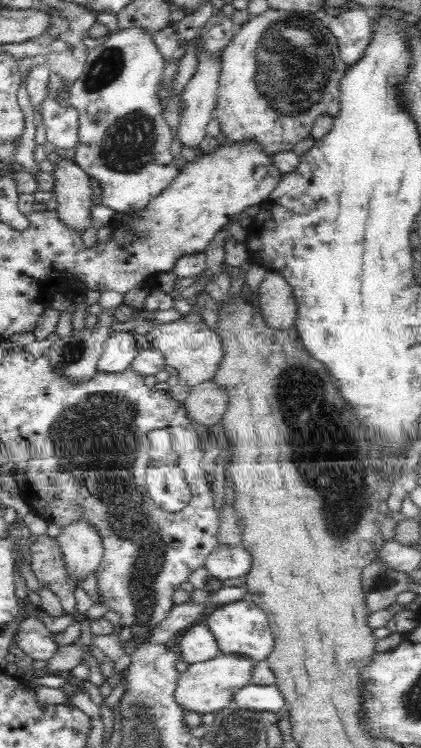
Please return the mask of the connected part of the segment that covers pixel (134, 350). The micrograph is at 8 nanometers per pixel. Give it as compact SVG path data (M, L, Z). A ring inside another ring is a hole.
M134 331L113 332L104 343L104 350L98 361L98 371L120 372L130 367L139 353Z

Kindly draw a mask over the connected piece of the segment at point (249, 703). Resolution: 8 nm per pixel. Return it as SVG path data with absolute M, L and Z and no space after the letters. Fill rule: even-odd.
M251 682L246 688L236 692L234 703L240 708L277 712L286 708L284 695L276 685L262 686Z

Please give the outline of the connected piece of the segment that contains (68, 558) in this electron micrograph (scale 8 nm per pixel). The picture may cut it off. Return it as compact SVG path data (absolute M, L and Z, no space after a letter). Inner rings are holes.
M85 522L68 524L62 529L56 540L60 545L61 554L64 555L64 566L68 567L68 574L72 575L72 579L76 579L76 582L81 578L86 578L89 573L94 572L100 566L104 556L104 545L102 544L104 538L90 524Z

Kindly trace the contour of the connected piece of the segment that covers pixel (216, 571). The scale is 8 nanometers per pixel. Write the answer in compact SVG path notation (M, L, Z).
M218 545L206 557L205 567L221 581L240 578L250 572L252 557L243 545Z

